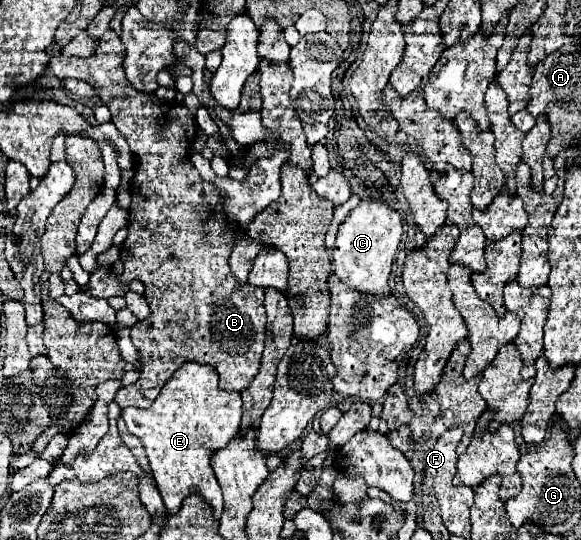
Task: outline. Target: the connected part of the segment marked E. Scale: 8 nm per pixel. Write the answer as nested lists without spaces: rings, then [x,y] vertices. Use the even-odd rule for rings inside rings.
[[[186,361],[174,375],[172,379],[162,387],[160,395],[148,409],[136,409],[136,407],[126,407],[122,411],[122,417],[126,421],[126,427],[132,435],[136,435],[148,455],[150,469],[156,479],[156,487],[162,495],[162,501],[166,505],[168,513],[178,513],[182,501],[190,495],[200,495],[202,499],[208,501],[212,507],[212,515],[216,521],[222,517],[222,491],[218,485],[218,479],[214,477],[210,459],[218,449],[224,449],[240,431],[240,419],[242,419],[242,399],[240,393],[226,393],[218,387],[218,373],[200,363]]]

